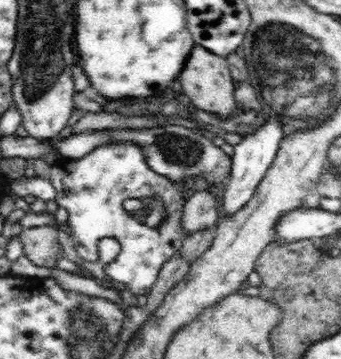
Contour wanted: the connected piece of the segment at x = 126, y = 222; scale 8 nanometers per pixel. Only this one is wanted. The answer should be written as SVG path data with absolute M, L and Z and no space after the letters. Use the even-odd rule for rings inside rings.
M107 143L107 146L95 147L95 150L83 158L59 160L52 175L48 177L55 184L55 200L58 206L65 208L69 213L67 226L70 228L70 240L73 248L77 250L77 256L82 260L97 262L99 239L105 237L117 239L120 244L119 254L113 262L105 265L105 274L110 280L125 284L126 292L131 295L129 298L139 302L151 293L160 266L171 256L177 254L183 239L187 236L187 233L183 231L185 194L187 194L185 182L171 182L171 178L155 173L155 170L147 165L147 159L147 151L144 151L139 143ZM146 198L161 198L163 202L163 208L167 211L167 220L161 222L159 227L152 228L147 224L141 224L136 214L132 214L123 207L123 202L128 199L145 200Z

